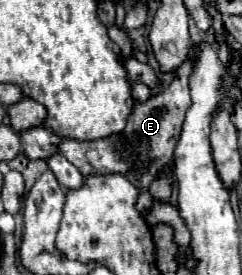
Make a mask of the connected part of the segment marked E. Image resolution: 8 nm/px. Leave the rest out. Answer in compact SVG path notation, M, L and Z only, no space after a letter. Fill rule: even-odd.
M186 60L172 84L156 94L150 96L146 102L136 102L132 108L132 114L128 116L128 124L120 134L112 134L108 138L100 140L64 140L60 144L60 154L64 154L84 176L94 174L126 174L128 180L140 190L148 190L152 180L156 180L166 166L172 166L172 154L176 148L176 142L180 138L184 114L190 106L190 92L188 92L188 78L192 72L192 60Z

